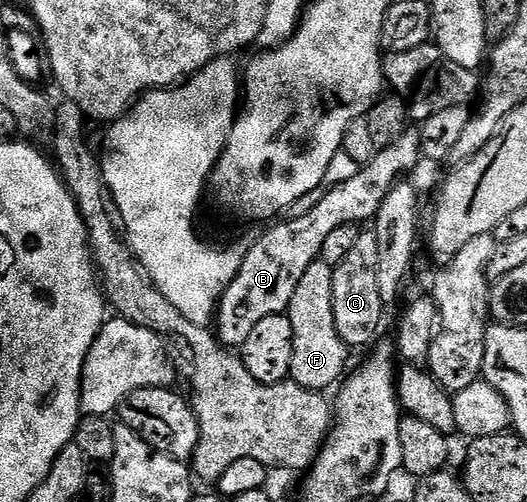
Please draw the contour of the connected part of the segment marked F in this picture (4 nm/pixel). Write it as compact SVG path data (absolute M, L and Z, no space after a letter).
M321 259L315 261L309 267L309 271L301 275L301 283L297 283L297 291L293 291L293 299L286 312L293 327L293 363L290 380L296 381L301 387L316 391L327 391L331 384L334 386L348 368L349 346L343 342L341 335L337 335L337 323L333 323L332 268Z

